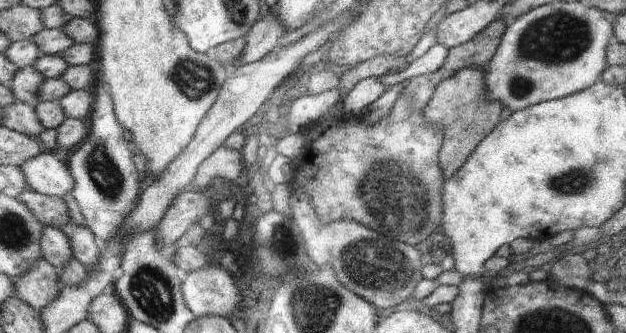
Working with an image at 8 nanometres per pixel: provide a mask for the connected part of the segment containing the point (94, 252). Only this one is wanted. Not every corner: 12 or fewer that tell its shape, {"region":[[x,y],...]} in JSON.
{"region":[[71,221],[60,230],[71,254],[87,269],[99,264],[101,248],[91,230]]}

